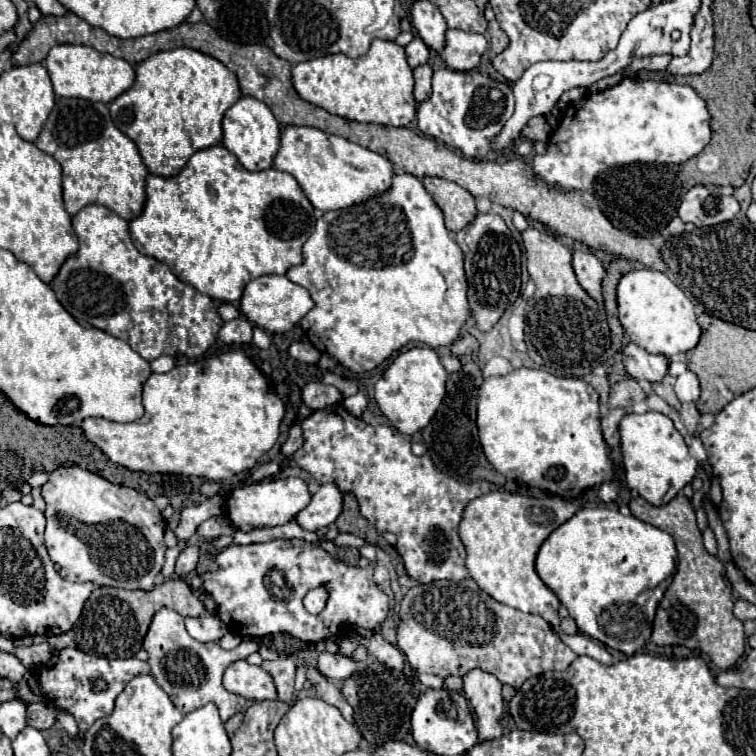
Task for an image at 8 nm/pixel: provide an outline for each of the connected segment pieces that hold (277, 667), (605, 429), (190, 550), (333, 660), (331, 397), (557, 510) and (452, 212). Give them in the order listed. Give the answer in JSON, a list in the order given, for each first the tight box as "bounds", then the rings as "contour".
[{"bounds":[262,655,296,703],"contour":[[[282,655],[278,657],[276,661],[264,661],[262,667],[272,675],[274,683],[276,683],[276,689],[278,689],[278,697],[282,701],[288,701],[292,703],[294,699],[294,675],[296,675],[296,663]]]},{"bounds":[602,407,628,447],"contour":[[[616,407],[616,409],[610,409],[606,417],[602,417],[602,433],[604,433],[604,441],[610,445],[610,447],[616,447],[620,443],[620,435],[618,435],[618,425],[622,421],[622,417],[626,415],[628,411],[622,409],[622,407]]]},{"bounds":[176,547,200,575],"contour":[[[186,547],[186,549],[180,553],[178,561],[176,561],[176,573],[178,573],[178,575],[186,575],[186,573],[194,571],[194,569],[196,569],[196,563],[198,563],[198,557],[200,557],[198,547]]]},{"bounds":[318,653,356,681],"contour":[[[320,653],[318,657],[318,671],[328,679],[344,681],[348,679],[356,669],[354,659],[344,655],[332,655],[332,653]]]},{"bounds":[302,381,344,409],"contour":[[[314,381],[314,383],[308,383],[302,391],[302,401],[312,409],[326,409],[328,405],[336,405],[340,403],[344,397],[342,393],[334,387],[334,385],[326,385],[322,381]]]},{"bounds":[460,491,580,633],"contour":[[[492,491],[488,495],[472,501],[460,523],[460,537],[466,547],[466,567],[470,577],[496,601],[520,609],[524,613],[534,613],[546,619],[556,633],[560,633],[560,599],[556,593],[544,585],[536,573],[536,555],[548,535],[566,523],[580,503],[576,499],[564,499],[558,495],[546,497],[522,497],[508,491]]]},{"bounds":[422,177,478,233],"contour":[[[424,177],[422,183],[426,191],[432,195],[432,199],[436,201],[436,205],[442,209],[446,227],[452,233],[464,229],[468,223],[474,221],[478,213],[476,201],[474,195],[468,193],[464,187],[440,177]]]}]

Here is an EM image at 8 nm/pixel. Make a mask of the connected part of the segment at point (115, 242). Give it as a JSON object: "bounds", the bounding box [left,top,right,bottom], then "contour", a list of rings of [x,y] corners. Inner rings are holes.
{"bounds":[52,205,222,361],"contour":[[[88,205],[72,217],[80,249],[60,269],[52,289],[64,309],[80,323],[126,341],[146,361],[160,355],[202,357],[218,339],[222,317],[216,303],[180,281],[168,265],[142,255],[130,237],[128,221],[102,205]]]}

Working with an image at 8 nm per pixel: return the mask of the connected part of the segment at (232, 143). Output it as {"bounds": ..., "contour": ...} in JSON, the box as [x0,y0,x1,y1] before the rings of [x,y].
{"bounds":[222,97,280,171],"contour":[[[240,97],[224,115],[222,121],[224,139],[222,145],[238,157],[248,171],[264,171],[274,165],[274,157],[280,149],[280,125],[266,103],[254,97]]]}

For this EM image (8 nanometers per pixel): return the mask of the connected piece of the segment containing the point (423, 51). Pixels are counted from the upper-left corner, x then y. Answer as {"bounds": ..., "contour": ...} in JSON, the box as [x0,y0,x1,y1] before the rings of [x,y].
{"bounds":[404,37,430,69],"contour":[[[416,37],[410,45],[404,47],[406,49],[406,57],[408,57],[408,65],[414,69],[414,67],[420,67],[420,65],[426,65],[428,63],[428,57],[430,57],[430,49],[424,45],[424,41],[420,37]]]}

